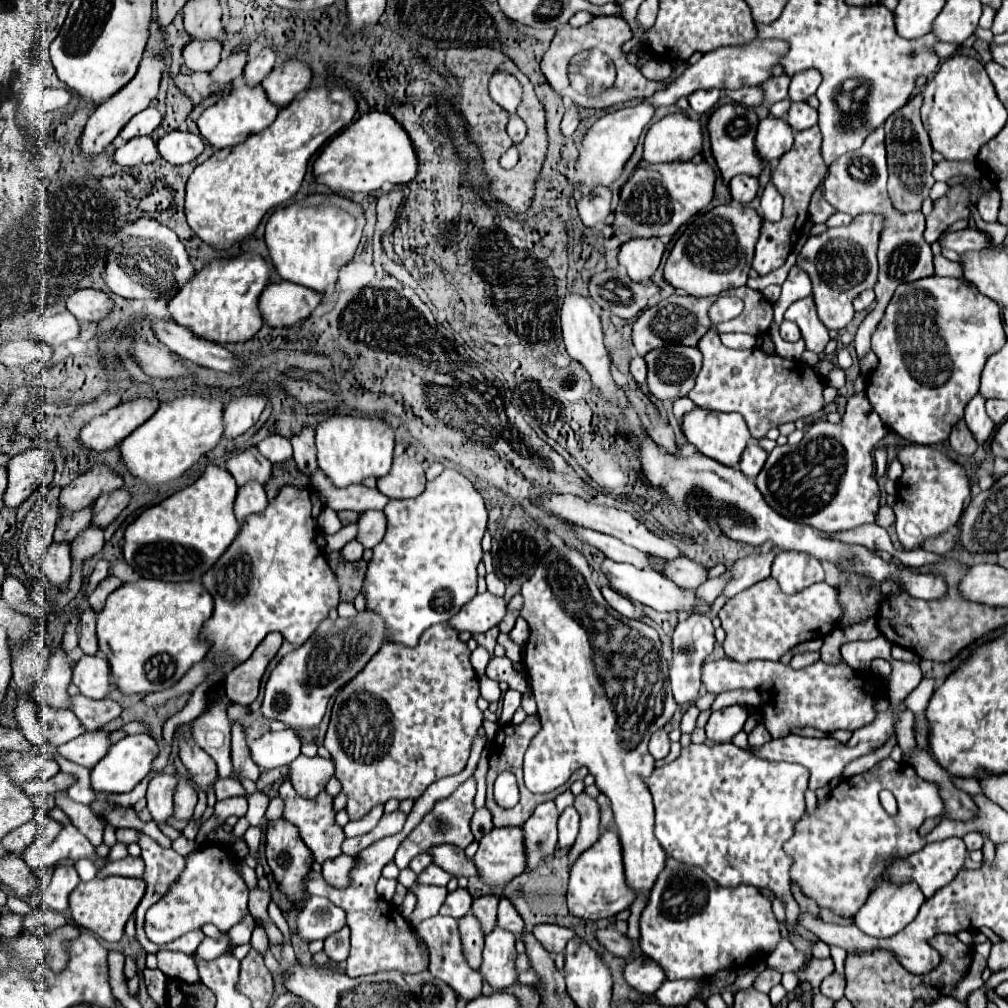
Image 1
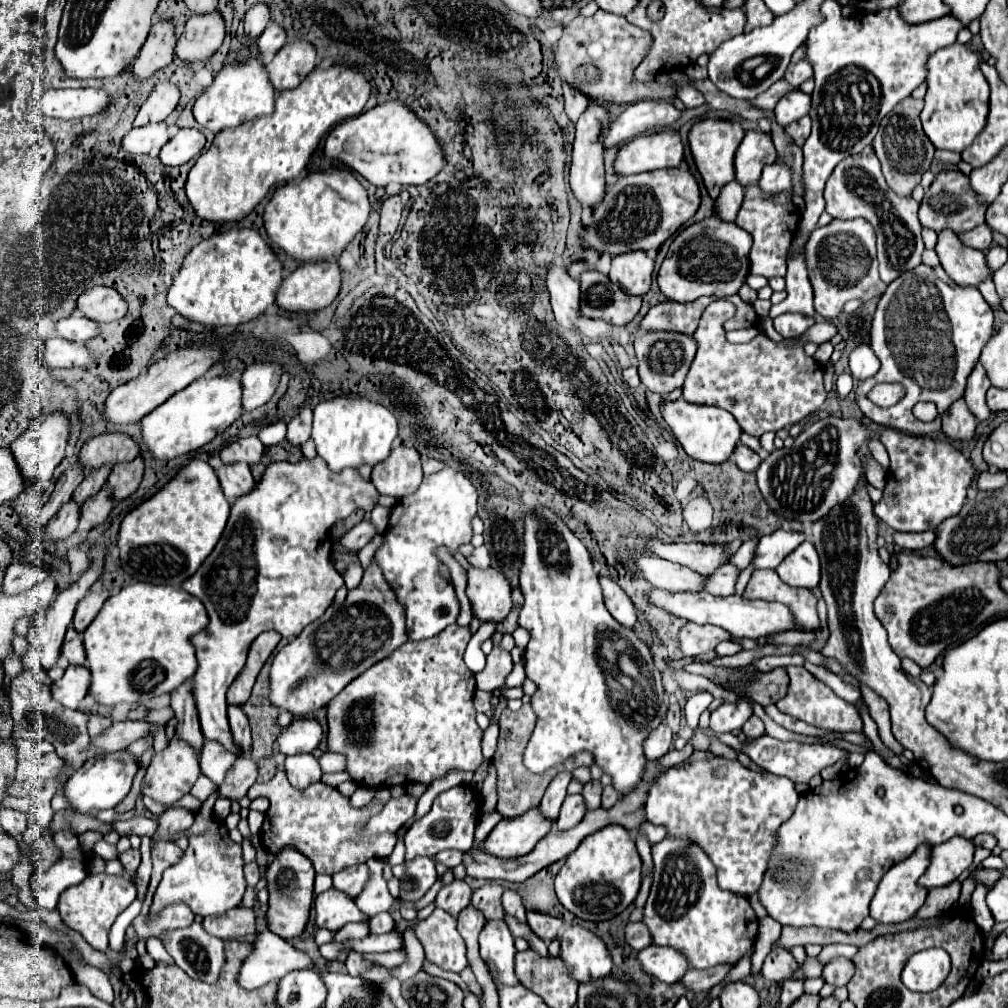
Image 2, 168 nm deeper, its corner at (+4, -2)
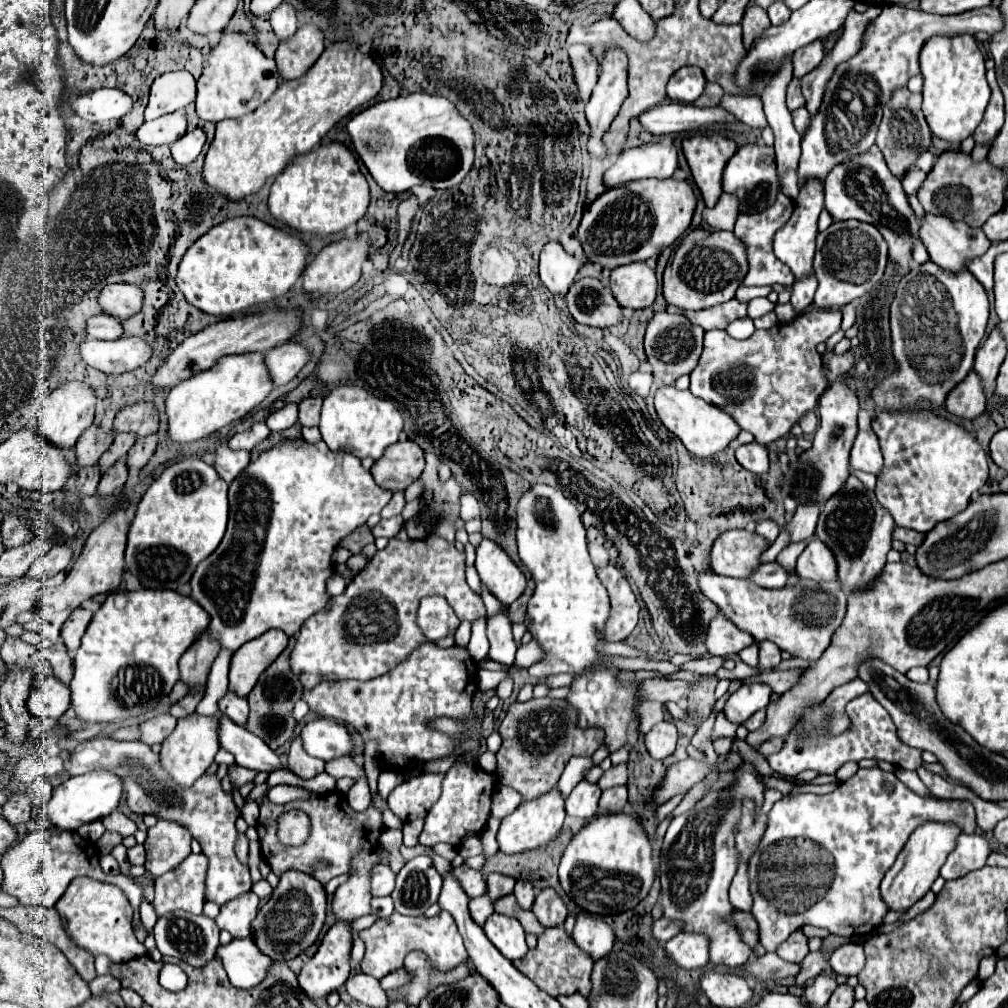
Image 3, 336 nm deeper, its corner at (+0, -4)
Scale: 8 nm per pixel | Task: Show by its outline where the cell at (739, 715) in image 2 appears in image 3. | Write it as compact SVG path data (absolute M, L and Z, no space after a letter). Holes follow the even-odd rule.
M763 682L743 684L739 690L735 690L729 696L723 712L731 722L743 724L751 714L755 714L757 710L769 704L769 696L771 696L771 688Z

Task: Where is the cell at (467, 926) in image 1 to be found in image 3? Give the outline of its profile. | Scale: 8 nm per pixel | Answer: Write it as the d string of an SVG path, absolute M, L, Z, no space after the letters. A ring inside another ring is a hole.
M479 896L479 898L471 898L469 902L469 910L471 910L471 918L483 926L483 922L493 914L493 902L487 896Z

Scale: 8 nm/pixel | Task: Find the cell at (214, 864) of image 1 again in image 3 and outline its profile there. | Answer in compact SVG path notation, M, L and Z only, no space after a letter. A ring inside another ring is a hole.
M93 738L81 742L71 752L71 760L67 766L67 772L71 776L87 774L91 770L107 770L121 778L123 796L133 814L153 814L157 816L157 820L179 822L179 826L191 832L191 836L201 844L203 854L209 858L209 872L205 882L207 900L223 906L239 894L251 890L249 868L237 860L233 850L237 838L235 820L239 816L239 810L233 802L233 796L223 790L217 774L205 772L195 782L195 786L179 786L177 782L171 782L171 778L167 778L167 772L163 770L163 766L159 766L159 754L155 754L151 746L147 746L145 742L119 742L113 738Z

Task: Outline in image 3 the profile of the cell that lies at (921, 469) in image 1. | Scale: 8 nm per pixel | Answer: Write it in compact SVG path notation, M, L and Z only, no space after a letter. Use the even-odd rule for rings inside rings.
M881 410L873 420L873 432L879 438L885 460L883 470L877 474L875 494L881 506L891 512L897 526L929 532L935 524L963 512L971 500L971 494L987 482L987 454L981 444L961 424L947 420L935 410Z

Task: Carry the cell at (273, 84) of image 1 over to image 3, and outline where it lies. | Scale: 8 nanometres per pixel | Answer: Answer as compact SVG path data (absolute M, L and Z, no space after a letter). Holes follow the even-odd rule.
M299 26L299 30L287 38L287 42L279 42L275 52L275 62L281 70L281 78L293 80L303 76L321 56L323 48L323 32L317 26Z

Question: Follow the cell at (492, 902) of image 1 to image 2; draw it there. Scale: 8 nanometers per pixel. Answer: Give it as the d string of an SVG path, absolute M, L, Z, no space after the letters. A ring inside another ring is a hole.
M485 884L473 892L471 906L481 910L485 920L503 920L503 906L501 906L503 888L499 884Z

